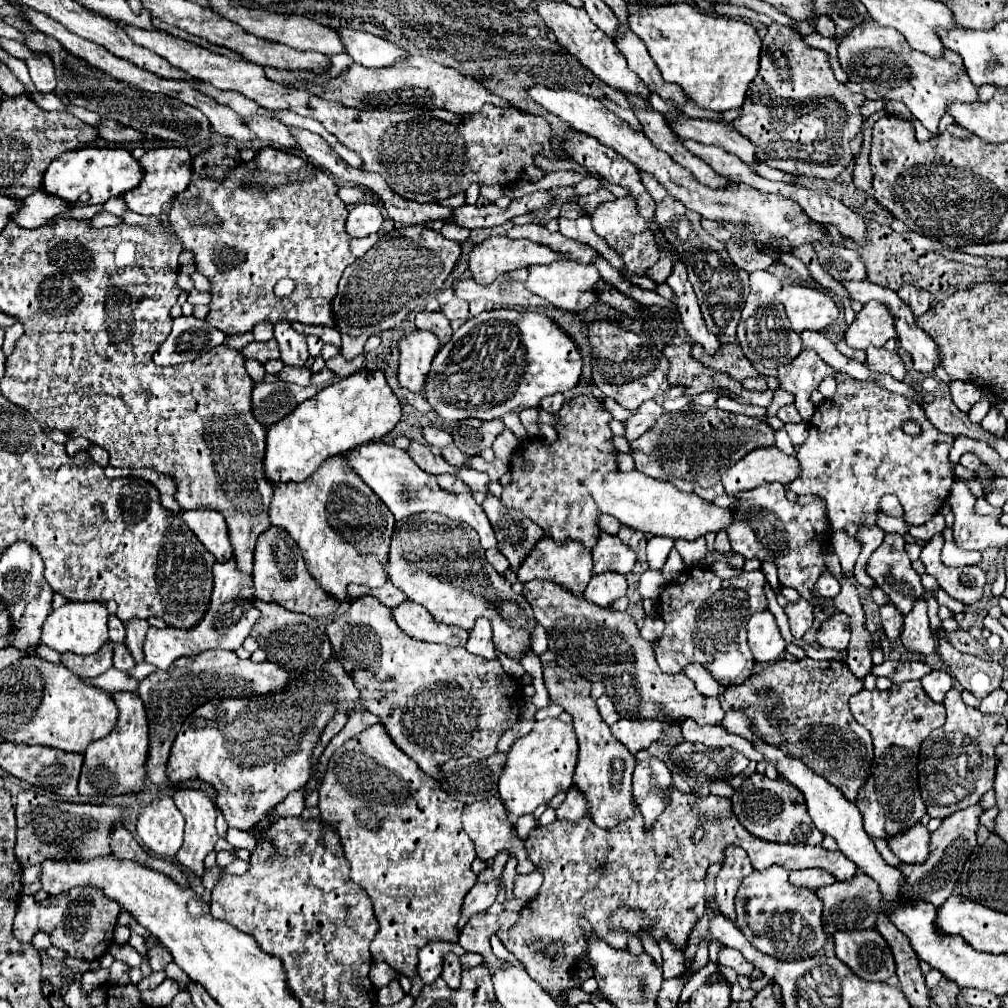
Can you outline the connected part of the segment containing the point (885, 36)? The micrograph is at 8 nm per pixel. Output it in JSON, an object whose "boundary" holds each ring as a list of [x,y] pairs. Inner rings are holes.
{"boundary":[[[865,21],[853,27],[839,43],[839,63],[849,75],[851,83],[861,85],[865,91],[879,93],[885,101],[901,101],[933,135],[939,133],[939,121],[953,101],[977,101],[979,87],[969,79],[961,57],[955,51],[945,51],[941,59],[931,59],[909,47],[905,37],[893,27],[881,27],[875,21]]]}

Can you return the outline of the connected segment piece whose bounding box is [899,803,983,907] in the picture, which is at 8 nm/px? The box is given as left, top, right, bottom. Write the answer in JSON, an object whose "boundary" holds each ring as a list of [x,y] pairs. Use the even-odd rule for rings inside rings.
{"boundary":[[[971,805],[963,811],[955,811],[953,815],[945,817],[941,827],[931,835],[931,855],[925,861],[925,865],[901,865],[899,869],[907,877],[907,885],[903,889],[903,895],[907,899],[923,899],[933,903],[935,907],[941,907],[947,897],[953,891],[953,883],[959,879],[961,869],[965,861],[971,857],[973,849],[977,847],[977,829],[979,829],[979,815],[983,813],[983,807]]]}

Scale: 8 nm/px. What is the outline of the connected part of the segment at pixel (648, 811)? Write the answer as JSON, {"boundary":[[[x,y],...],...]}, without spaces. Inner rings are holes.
{"boundary":[[[639,751],[635,755],[637,765],[633,771],[633,795],[641,807],[645,823],[655,823],[655,819],[665,809],[665,793],[671,785],[671,771],[663,761]]]}

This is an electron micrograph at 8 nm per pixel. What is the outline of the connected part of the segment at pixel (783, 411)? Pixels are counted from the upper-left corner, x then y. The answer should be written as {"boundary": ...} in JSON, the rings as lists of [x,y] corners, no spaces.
{"boundary":[[[795,405],[781,407],[779,413],[777,413],[777,417],[779,417],[783,423],[801,423],[801,421],[803,421],[803,417],[799,415],[799,411],[797,411]]]}

